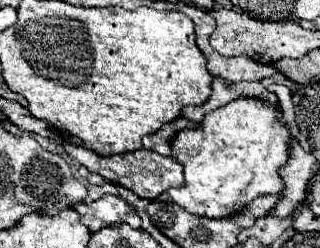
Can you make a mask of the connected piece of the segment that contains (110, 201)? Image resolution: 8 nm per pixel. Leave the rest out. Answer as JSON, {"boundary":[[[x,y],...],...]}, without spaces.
{"boundary":[[[103,196],[91,204],[77,204],[75,210],[81,216],[81,222],[91,230],[99,230],[103,226],[113,226],[113,224],[131,224],[133,228],[141,226],[141,218],[137,212],[119,196]]]}

